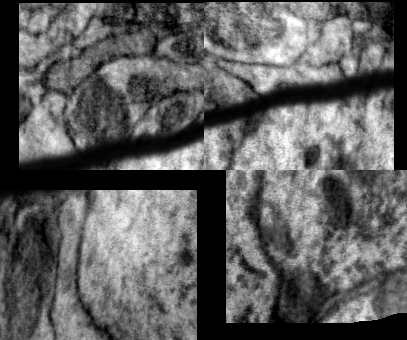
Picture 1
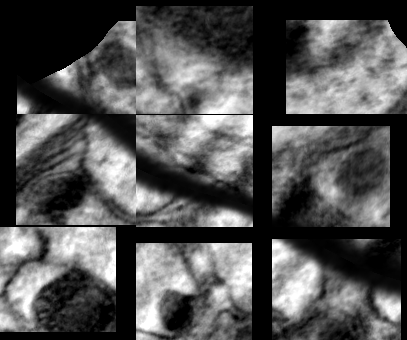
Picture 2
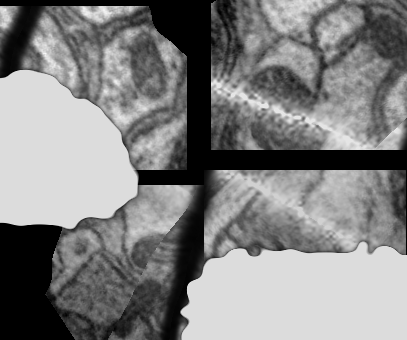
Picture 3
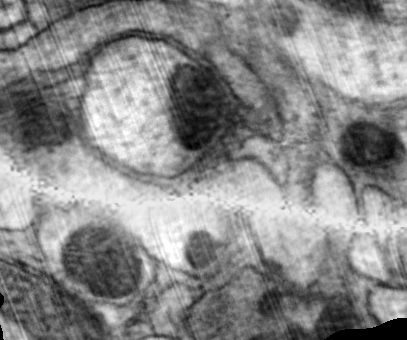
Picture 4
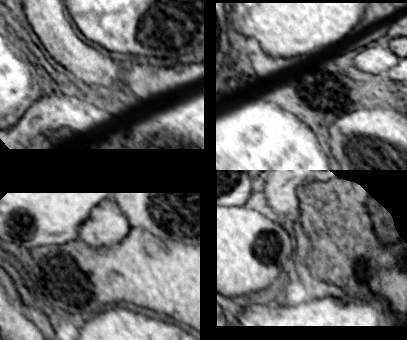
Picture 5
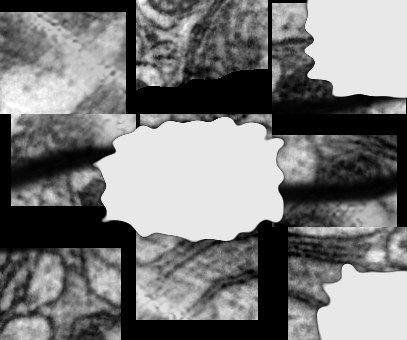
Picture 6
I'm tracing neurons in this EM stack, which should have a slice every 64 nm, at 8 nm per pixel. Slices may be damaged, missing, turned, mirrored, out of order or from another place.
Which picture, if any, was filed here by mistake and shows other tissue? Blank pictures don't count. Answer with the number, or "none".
1

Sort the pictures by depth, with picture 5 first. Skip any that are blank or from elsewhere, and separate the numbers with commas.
5, 4, 6, 2, 3

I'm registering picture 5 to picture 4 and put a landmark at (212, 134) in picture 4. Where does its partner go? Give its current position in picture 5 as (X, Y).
(220, 38)

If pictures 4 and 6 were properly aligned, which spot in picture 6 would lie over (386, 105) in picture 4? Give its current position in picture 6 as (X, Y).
(281, 52)

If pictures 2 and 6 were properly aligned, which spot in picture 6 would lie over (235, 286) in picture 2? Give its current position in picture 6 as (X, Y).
(33, 198)

